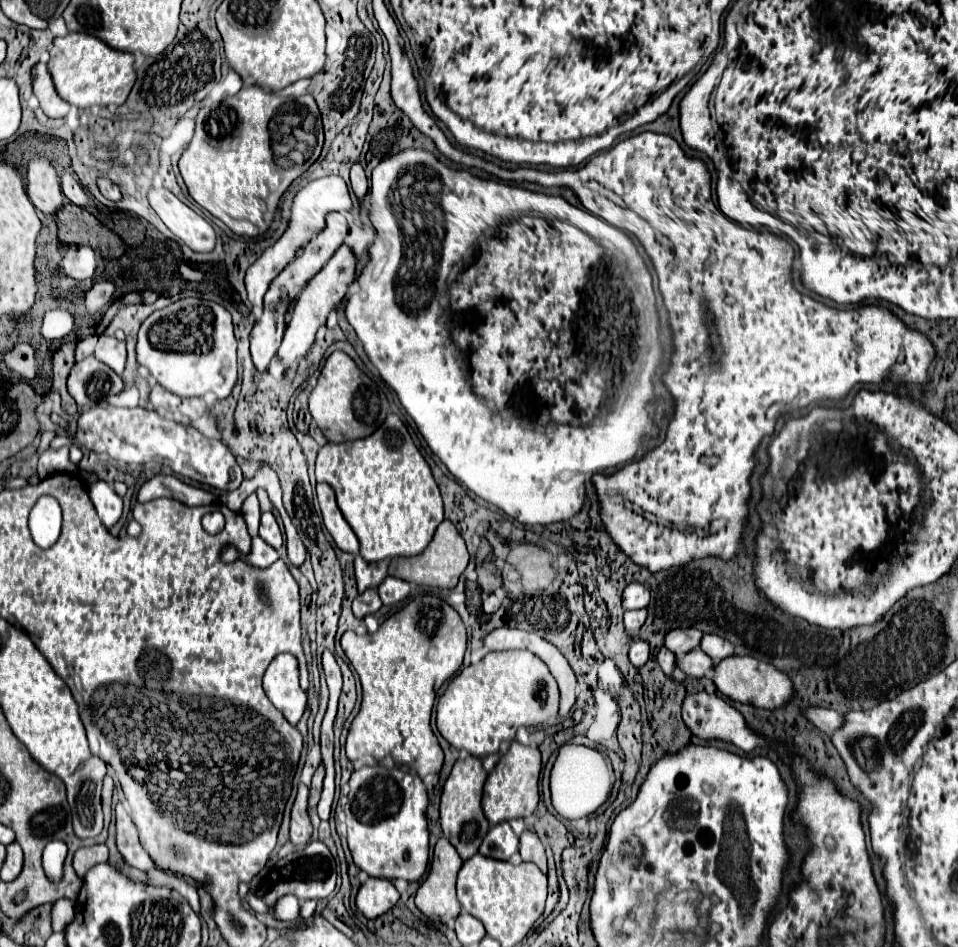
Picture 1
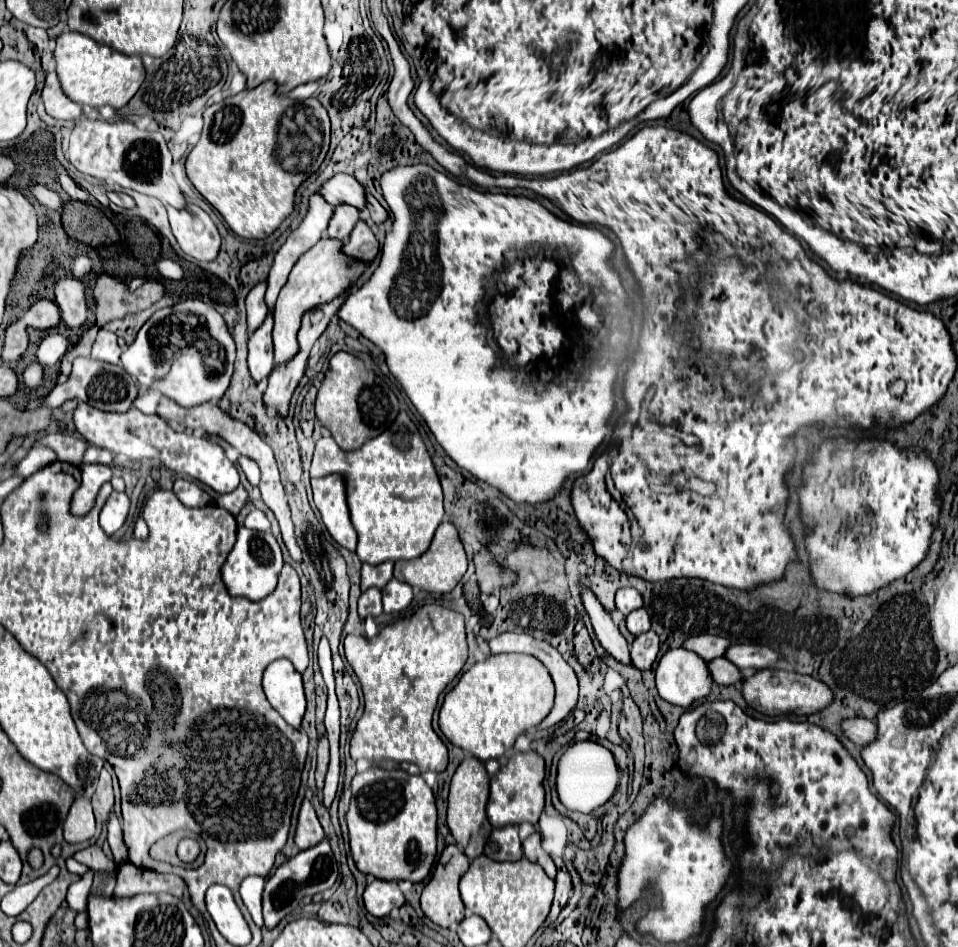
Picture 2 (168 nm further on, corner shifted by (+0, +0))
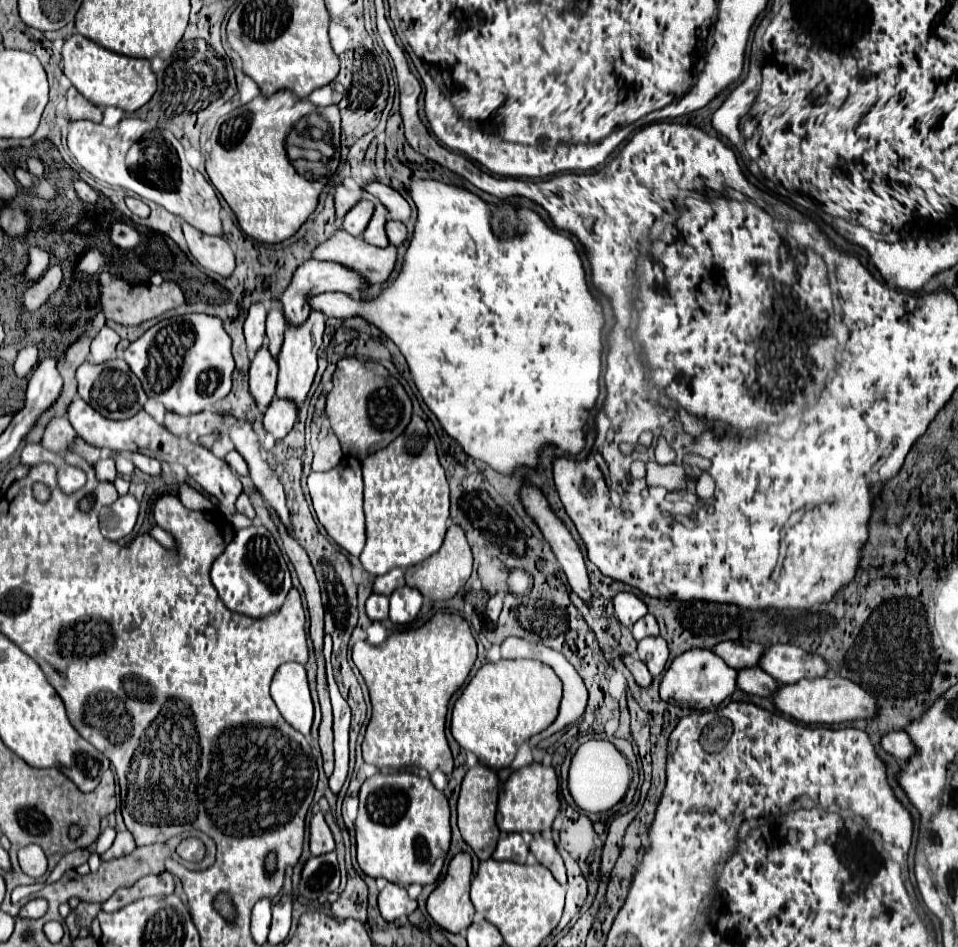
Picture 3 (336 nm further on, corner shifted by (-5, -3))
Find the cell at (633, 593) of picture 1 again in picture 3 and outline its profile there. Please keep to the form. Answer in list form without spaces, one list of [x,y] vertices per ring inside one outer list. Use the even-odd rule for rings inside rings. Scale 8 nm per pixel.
[[[619,592],[613,598],[613,606],[615,606],[615,616],[621,620],[621,624],[629,628],[647,614],[647,606],[643,604],[643,600],[631,592]]]

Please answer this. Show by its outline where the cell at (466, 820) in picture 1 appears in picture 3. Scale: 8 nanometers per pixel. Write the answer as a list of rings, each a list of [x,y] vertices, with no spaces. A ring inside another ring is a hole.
[[[483,764],[469,768],[461,782],[461,792],[459,792],[459,800],[457,800],[457,826],[459,826],[463,840],[473,848],[473,852],[479,860],[491,858],[493,848],[499,840],[499,828],[495,824],[497,790],[499,790],[497,774]]]

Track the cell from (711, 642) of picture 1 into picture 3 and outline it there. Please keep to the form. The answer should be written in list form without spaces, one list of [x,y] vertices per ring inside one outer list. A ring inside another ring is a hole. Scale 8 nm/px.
[[[775,644],[763,650],[759,668],[775,678],[779,684],[795,684],[803,678],[825,676],[825,660],[817,654],[809,654],[791,644]]]

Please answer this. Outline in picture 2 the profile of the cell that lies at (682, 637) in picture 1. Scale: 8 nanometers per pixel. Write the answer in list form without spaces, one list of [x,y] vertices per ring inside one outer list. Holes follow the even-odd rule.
[[[698,635],[698,637],[690,637],[684,647],[698,653],[704,661],[712,661],[716,657],[724,657],[726,649],[728,649],[730,641],[724,639],[724,637],[718,637],[718,635]]]

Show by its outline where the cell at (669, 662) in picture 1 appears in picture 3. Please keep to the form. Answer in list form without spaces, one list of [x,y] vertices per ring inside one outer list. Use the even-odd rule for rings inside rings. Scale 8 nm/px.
[[[693,648],[683,652],[671,662],[671,666],[667,668],[661,680],[659,692],[661,698],[669,704],[693,708],[693,710],[705,710],[711,706],[719,706],[727,696],[735,692],[735,678],[737,678],[737,670],[729,668],[719,656],[715,656],[709,650]]]

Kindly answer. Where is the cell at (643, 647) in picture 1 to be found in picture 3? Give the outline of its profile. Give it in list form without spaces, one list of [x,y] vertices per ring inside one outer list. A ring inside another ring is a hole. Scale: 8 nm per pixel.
[[[647,636],[639,642],[637,656],[639,656],[639,660],[645,662],[651,676],[659,676],[667,664],[667,656],[669,656],[667,642],[661,636],[657,636],[657,638]]]

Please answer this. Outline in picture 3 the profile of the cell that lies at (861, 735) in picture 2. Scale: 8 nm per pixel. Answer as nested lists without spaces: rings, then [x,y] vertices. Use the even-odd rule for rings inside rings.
[[[905,732],[881,734],[881,748],[897,760],[907,760],[907,756],[913,756],[913,744],[909,744],[909,736]]]

